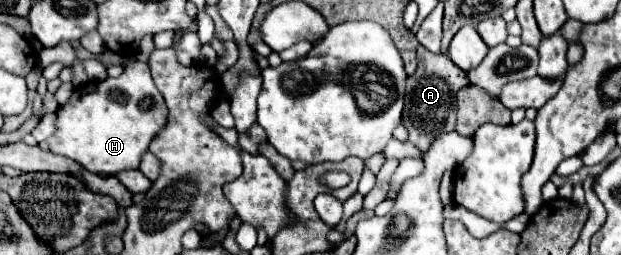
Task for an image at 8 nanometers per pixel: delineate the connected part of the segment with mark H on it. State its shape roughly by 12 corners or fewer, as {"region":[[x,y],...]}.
{"region":[[149,65],[75,89],[49,151],[137,169],[167,123]]}

